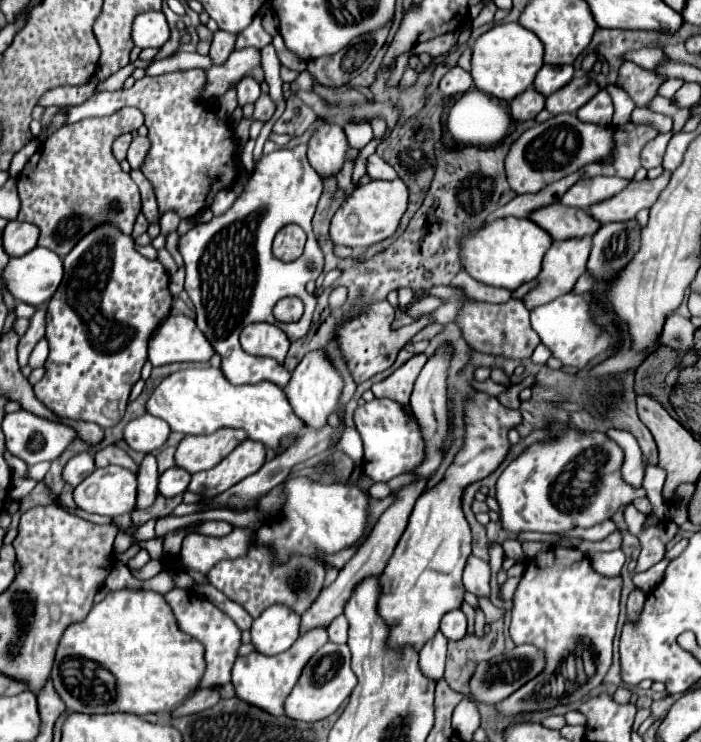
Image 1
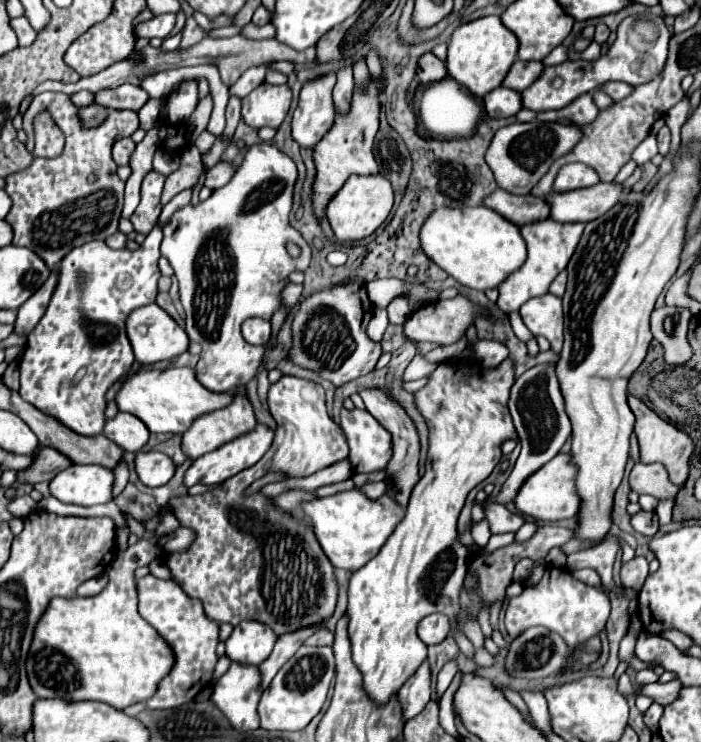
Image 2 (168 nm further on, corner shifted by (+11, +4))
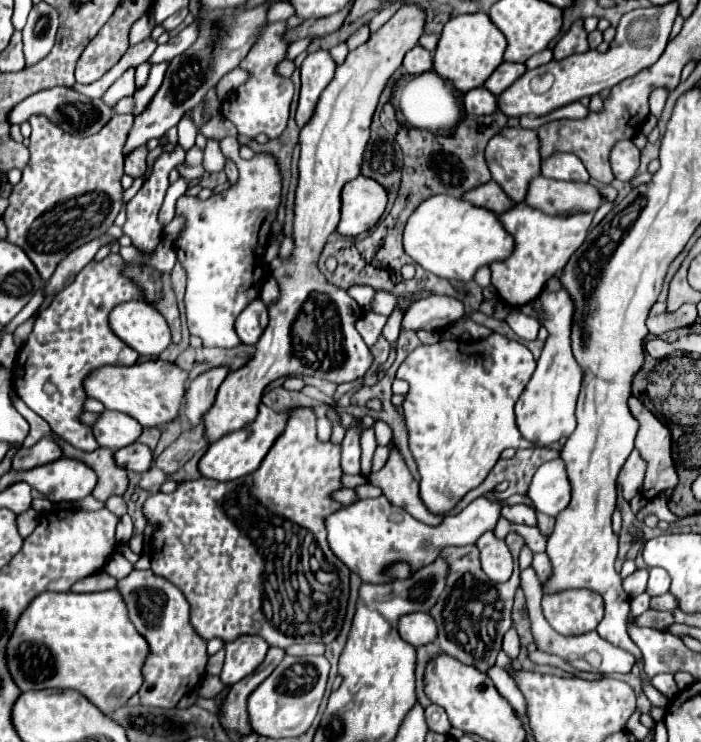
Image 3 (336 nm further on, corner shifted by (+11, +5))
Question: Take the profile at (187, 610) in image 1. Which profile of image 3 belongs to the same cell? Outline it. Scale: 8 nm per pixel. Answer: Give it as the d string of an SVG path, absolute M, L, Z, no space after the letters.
M133 570L127 578L119 580L117 582L117 588L129 608L129 618L131 622L135 624L137 630L141 630L141 634L145 636L145 640L149 642L149 648L151 648L151 654L143 666L143 676L145 676L145 682L139 690L139 696L141 696L141 704L143 706L159 706L159 708L175 708L177 702L189 694L191 690L195 690L201 680L205 678L207 674L207 660L209 660L209 654L207 654L207 642L205 638L201 638L191 620L189 620L189 602L187 598L183 596L183 592L169 584L167 578L163 576L157 576L153 570Z

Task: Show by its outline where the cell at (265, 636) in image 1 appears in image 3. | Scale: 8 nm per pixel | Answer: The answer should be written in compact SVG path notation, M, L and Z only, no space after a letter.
M239 636L235 642L225 644L225 666L219 674L223 684L235 684L241 678L249 676L263 660L269 650L269 644L261 636Z

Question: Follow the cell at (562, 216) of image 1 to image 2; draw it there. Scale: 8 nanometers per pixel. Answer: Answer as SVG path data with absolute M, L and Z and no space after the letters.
M503 189L493 191L493 195L489 195L483 201L483 205L497 211L499 215L503 215L507 221L515 225L525 225L525 223L549 217L549 205L543 197L511 195Z

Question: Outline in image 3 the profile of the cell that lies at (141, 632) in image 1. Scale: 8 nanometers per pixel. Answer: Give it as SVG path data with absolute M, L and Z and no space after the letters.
M117 588L91 594L39 594L17 622L7 650L11 674L23 692L43 688L77 690L107 716L139 692L147 656L149 644L129 620Z

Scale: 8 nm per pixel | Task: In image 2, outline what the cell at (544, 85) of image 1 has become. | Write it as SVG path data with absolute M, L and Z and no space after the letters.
M515 61L501 85L513 91L523 91L539 77L541 71L543 71L543 63L539 61Z

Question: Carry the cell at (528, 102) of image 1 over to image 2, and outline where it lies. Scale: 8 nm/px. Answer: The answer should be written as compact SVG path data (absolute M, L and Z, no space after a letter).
M495 87L489 95L481 97L481 101L489 117L511 117L521 109L521 95L513 89L509 91L507 87Z

